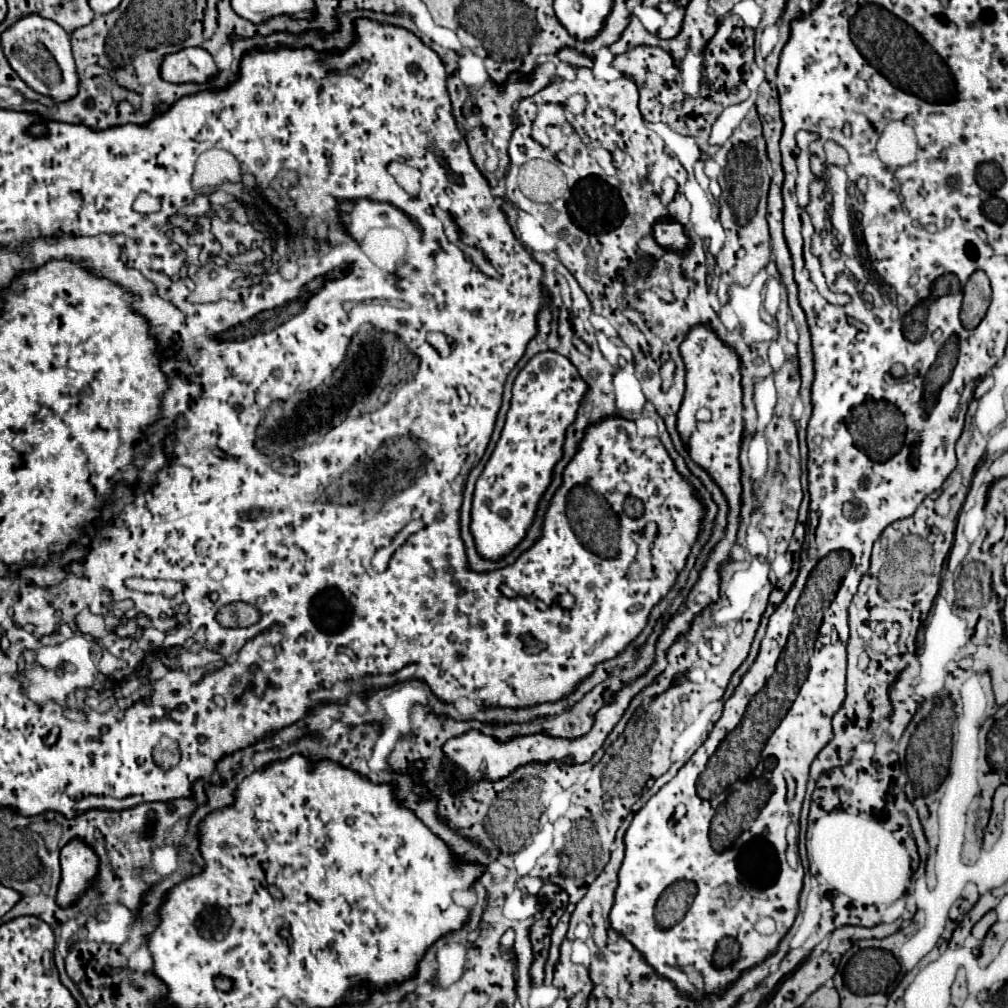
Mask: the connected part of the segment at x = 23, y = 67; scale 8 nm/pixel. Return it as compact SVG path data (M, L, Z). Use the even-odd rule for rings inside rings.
M27 15L3 33L1 45L13 71L33 91L51 97L55 103L69 101L71 97L75 97L75 93L79 93L79 75L71 53L71 37L55 21L43 19L39 15Z

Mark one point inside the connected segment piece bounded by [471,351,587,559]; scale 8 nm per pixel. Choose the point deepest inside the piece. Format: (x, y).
(546, 394)

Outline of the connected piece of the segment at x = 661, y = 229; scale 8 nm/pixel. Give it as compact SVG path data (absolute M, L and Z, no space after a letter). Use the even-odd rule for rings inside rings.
M661 219L655 223L655 241L671 251L685 251L689 247L689 237L683 233L683 227L679 223L671 223L667 219Z

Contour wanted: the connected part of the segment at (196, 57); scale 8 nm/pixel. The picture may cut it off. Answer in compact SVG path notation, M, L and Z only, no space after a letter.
M189 47L167 55L161 77L169 83L207 83L219 73L215 59L201 47Z

